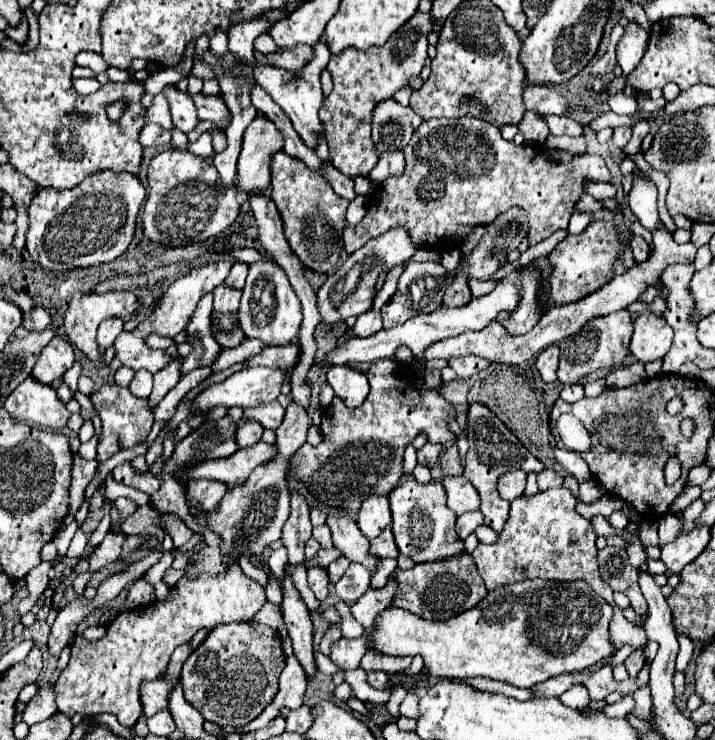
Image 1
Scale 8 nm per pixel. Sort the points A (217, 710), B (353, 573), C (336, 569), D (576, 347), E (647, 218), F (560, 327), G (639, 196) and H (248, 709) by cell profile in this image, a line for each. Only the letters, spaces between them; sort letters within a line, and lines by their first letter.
A H
B
C
D
E G
F

